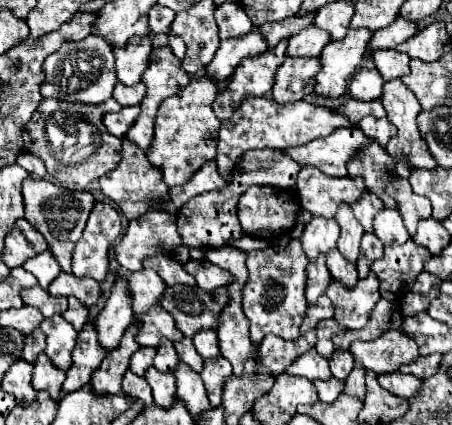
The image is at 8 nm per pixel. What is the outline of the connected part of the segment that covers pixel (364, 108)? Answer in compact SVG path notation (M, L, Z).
M349 98L343 106L333 108L337 110L337 114L345 114L349 118L349 122L353 122L353 126L357 126L357 122L363 116L375 116L375 118L383 118L385 116L385 108L381 106L381 100L373 100L373 102L359 102Z

